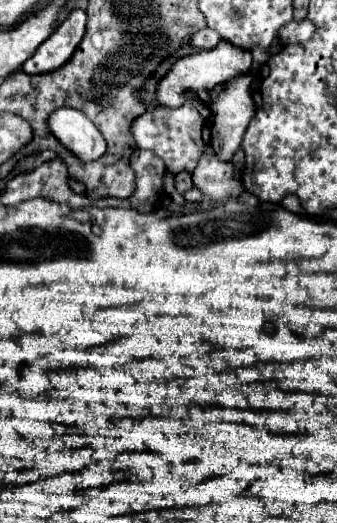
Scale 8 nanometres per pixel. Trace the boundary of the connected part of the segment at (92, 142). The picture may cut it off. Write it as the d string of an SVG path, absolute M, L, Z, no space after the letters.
M70 108L56 110L50 116L48 126L50 132L54 132L54 136L68 150L78 154L78 158L84 162L98 160L106 150L106 142L98 132L98 128L78 110L70 110Z

